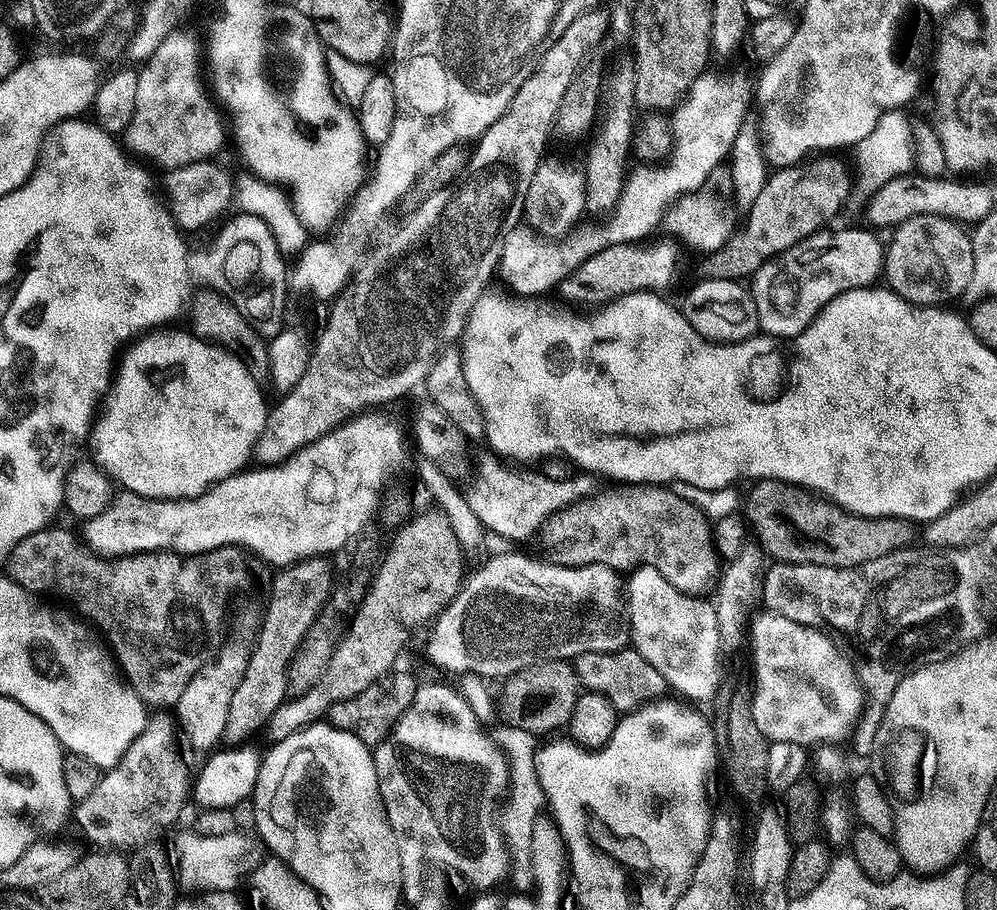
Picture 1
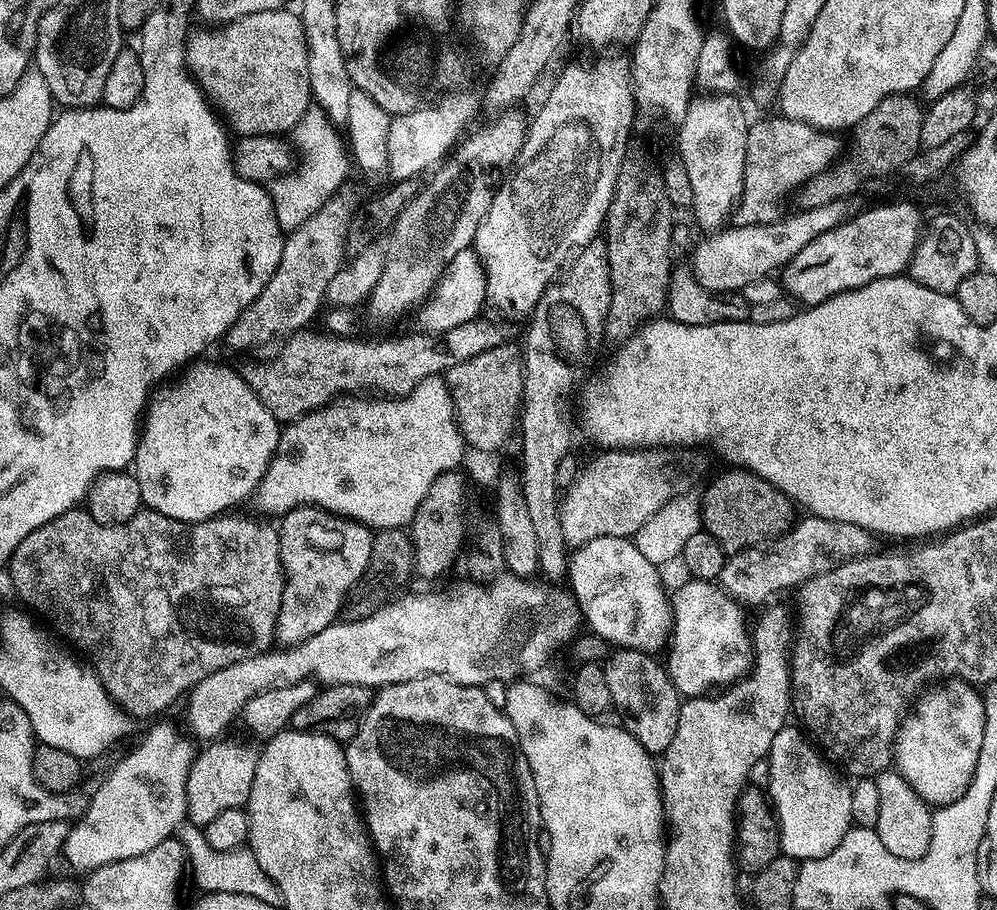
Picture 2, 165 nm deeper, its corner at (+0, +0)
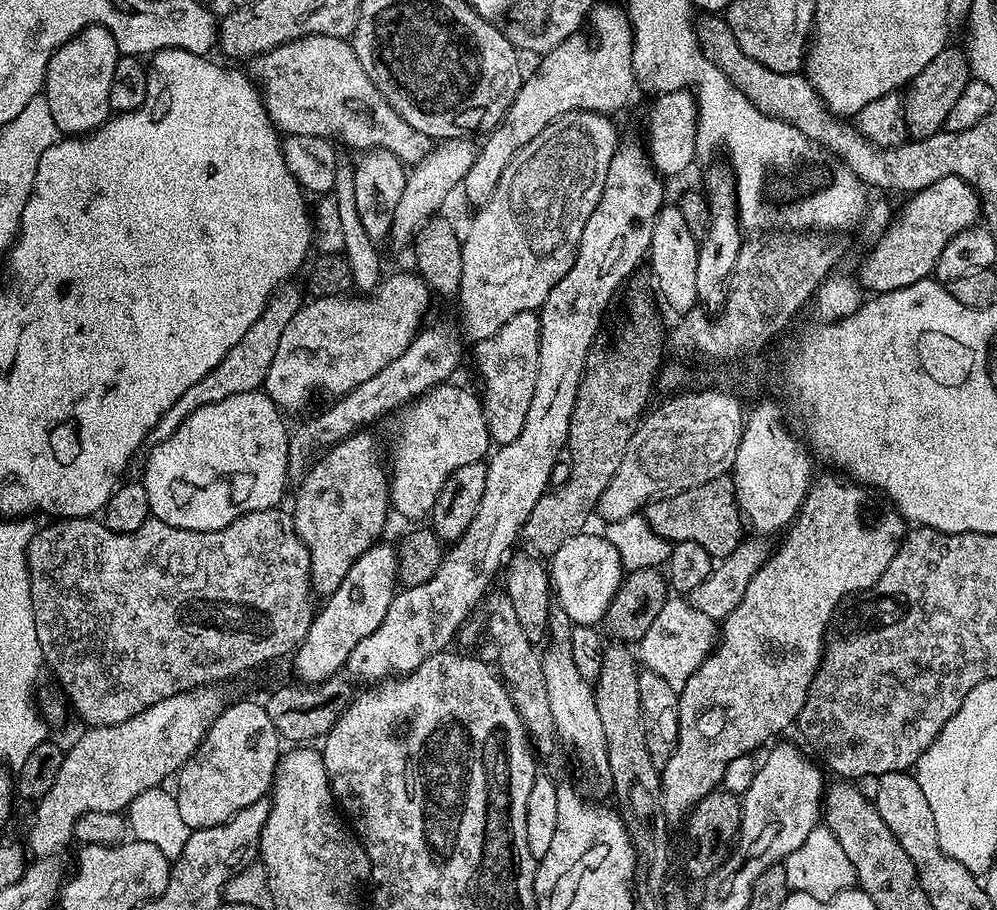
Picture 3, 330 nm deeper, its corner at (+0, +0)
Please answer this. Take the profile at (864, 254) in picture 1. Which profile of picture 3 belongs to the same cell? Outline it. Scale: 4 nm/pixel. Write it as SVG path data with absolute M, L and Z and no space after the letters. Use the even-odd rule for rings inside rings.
M938 178L934 186L921 188L907 197L904 209L897 211L888 223L888 229L875 237L872 252L864 256L858 279L861 288L879 294L914 286L914 282L927 280L935 273L938 254L946 242L962 230L973 227L981 215L980 198L962 178Z

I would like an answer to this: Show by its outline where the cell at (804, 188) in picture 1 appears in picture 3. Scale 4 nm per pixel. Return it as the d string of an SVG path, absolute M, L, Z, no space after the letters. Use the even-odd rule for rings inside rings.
M946 46L943 48L938 54L938 58L934 58L934 62L928 63L911 80L903 93L904 117L906 118L906 126L911 139L930 138L935 132L941 131L946 122L946 114L950 114L954 102L958 102L962 90L966 90L969 80L972 79L967 51L963 47L952 47Z

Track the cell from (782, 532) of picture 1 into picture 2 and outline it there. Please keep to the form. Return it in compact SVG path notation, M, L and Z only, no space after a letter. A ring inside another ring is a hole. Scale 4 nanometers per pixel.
M743 468L724 471L728 472L722 473L702 495L702 528L718 538L725 553L767 545L792 529L798 508L782 490Z

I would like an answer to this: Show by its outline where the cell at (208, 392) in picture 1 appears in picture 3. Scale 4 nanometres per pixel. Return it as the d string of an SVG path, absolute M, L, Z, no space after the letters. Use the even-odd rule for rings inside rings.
M263 390L246 394L230 394L230 398L222 398L222 402L210 402L206 406L194 410L194 414L187 416L182 422L182 426L178 426L178 430L174 430L174 434L170 434L170 438L166 438L161 444L151 445L152 453L149 454L148 461L144 464L144 476L142 476L142 483L146 486L146 498L150 498L151 515L157 520L166 522L170 526L178 526L182 530L213 532L230 526L230 522L234 522L240 516L277 507L281 503L279 500L284 496L284 487L287 486L288 480L290 481L288 470L290 428L289 425L284 425L284 420L280 416L284 417L281 409L277 408L276 403Z

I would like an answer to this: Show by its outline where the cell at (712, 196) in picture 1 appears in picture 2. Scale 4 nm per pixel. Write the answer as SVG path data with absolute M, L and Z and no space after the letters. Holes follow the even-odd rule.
M776 114L773 120L760 120L748 130L746 162L744 163L744 191L734 209L735 227L758 226L781 219L780 200L793 195L810 178L828 165L835 164L841 155L839 135L806 122L788 120Z

